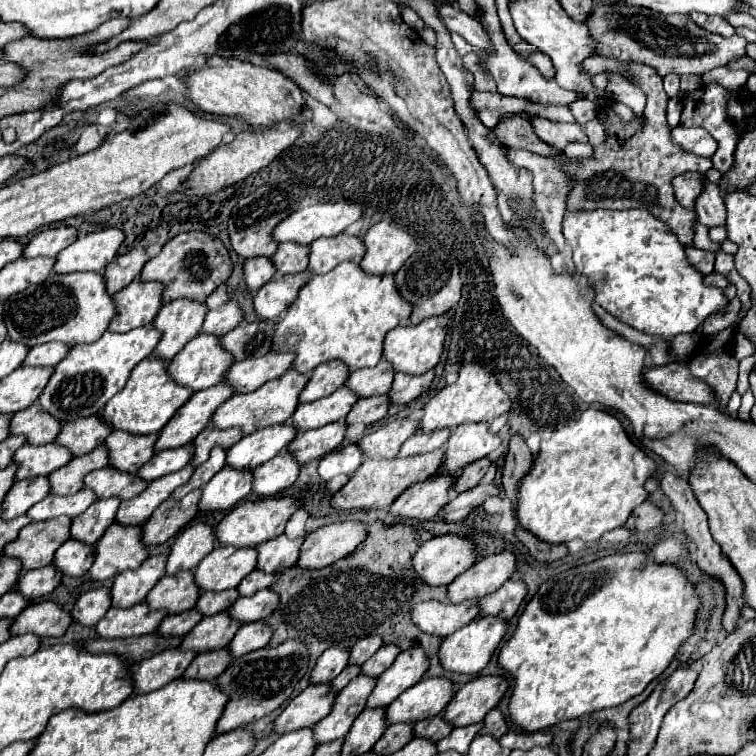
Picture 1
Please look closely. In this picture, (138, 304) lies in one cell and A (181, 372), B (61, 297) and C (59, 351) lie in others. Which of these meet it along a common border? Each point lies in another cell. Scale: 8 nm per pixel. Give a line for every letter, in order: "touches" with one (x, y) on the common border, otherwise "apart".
A: apart
B: touches (115, 315)
C: apart

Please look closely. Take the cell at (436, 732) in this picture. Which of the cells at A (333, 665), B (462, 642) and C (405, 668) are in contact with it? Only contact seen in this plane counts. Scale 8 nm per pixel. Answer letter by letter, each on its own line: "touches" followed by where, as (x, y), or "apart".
A: apart
B: apart
C: apart

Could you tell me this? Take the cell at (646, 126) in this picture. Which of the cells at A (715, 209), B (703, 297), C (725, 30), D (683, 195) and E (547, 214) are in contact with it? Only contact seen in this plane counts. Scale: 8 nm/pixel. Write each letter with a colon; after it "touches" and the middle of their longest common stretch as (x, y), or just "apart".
A: touches (696, 215)
B: touches (635, 208)
C: apart
D: touches (673, 191)
E: touches (573, 183)

